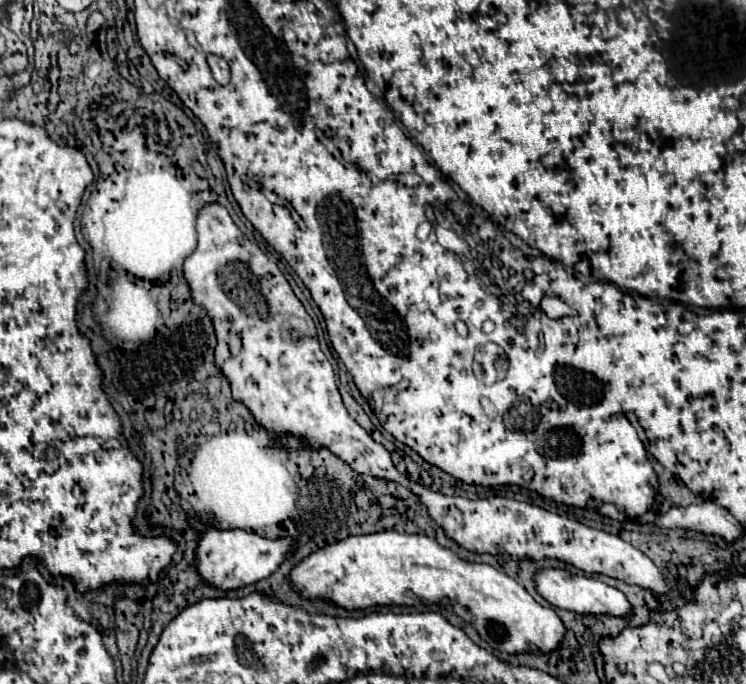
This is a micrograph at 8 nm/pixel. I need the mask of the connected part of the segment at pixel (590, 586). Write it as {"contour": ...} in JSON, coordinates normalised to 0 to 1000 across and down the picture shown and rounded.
{"contour":[[[725,830],[714,839],[714,851],[717,851],[720,865],[736,883],[741,883],[752,892],[763,892],[763,895],[773,895],[773,898],[819,898],[819,901],[843,898],[843,880],[838,877],[838,871],[830,863],[824,863],[803,848],[765,839],[763,833],[755,833],[755,830]]]}

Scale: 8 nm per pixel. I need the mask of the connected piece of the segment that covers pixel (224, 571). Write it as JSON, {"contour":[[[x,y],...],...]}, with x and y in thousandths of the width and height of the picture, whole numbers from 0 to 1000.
{"contour":[[[256,760],[256,769],[269,778],[269,789],[264,798],[264,833],[275,851],[291,857],[294,863],[318,863],[323,857],[361,845],[382,822],[382,816],[401,801],[401,789],[395,784],[355,787],[328,775],[296,778],[288,772],[275,772],[264,760]]]}

